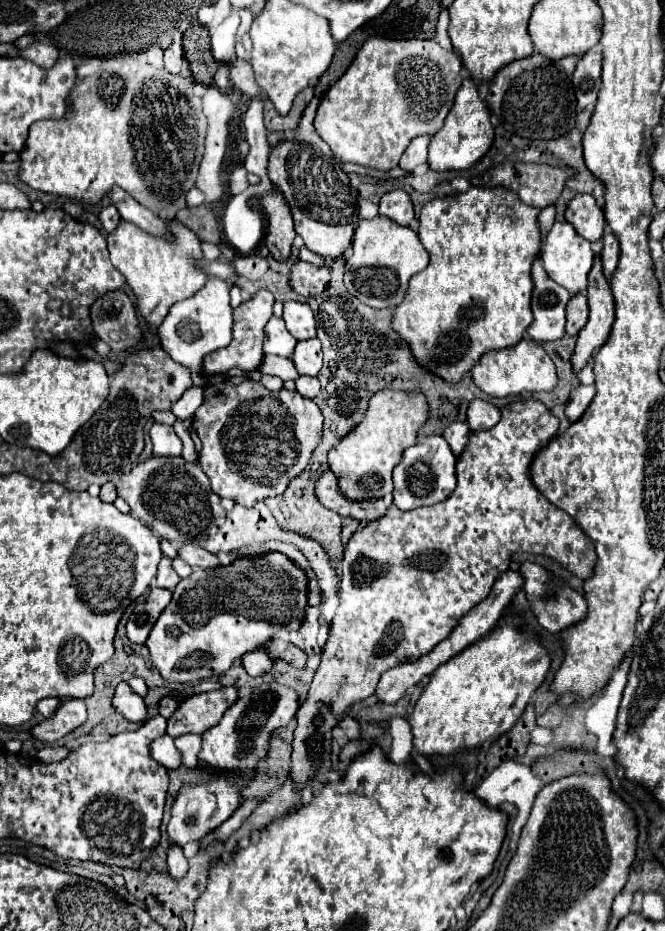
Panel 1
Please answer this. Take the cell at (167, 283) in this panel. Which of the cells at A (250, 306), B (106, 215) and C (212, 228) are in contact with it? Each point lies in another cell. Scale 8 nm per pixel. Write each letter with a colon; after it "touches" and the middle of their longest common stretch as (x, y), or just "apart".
A: apart
B: touches (116, 227)
C: touches (187, 227)

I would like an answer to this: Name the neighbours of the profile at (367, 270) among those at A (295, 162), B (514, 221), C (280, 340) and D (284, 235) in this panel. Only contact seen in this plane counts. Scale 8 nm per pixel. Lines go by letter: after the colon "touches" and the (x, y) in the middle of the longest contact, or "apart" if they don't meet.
A: touches (353, 233)
B: touches (419, 271)
C: apart
D: apart

